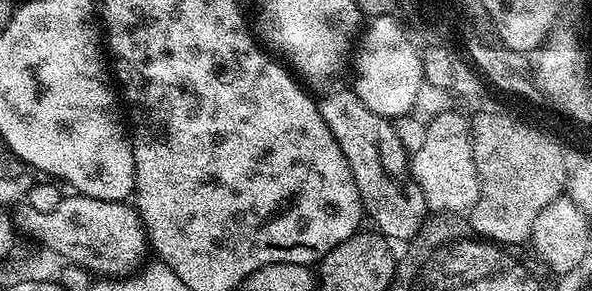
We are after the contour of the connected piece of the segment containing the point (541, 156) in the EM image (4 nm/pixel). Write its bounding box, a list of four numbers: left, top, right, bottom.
[469,113,569,245]

